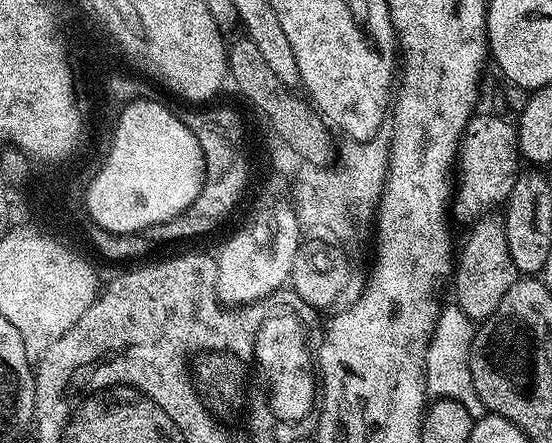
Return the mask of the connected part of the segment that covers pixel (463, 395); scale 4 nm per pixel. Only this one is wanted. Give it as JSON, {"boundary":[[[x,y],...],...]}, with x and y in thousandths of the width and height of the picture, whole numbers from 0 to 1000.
{"boundary":[[[826,686],[804,688],[788,729],[786,754],[774,783],[772,862],[775,887],[790,901],[830,905],[841,914],[857,948],[880,932],[880,921],[864,889],[857,867],[850,799],[855,790],[855,765],[861,761],[861,731]]]}

